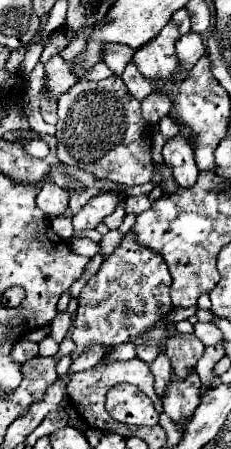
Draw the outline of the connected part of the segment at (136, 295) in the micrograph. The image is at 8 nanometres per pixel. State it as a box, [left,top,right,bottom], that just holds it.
[71,232,171,360]

